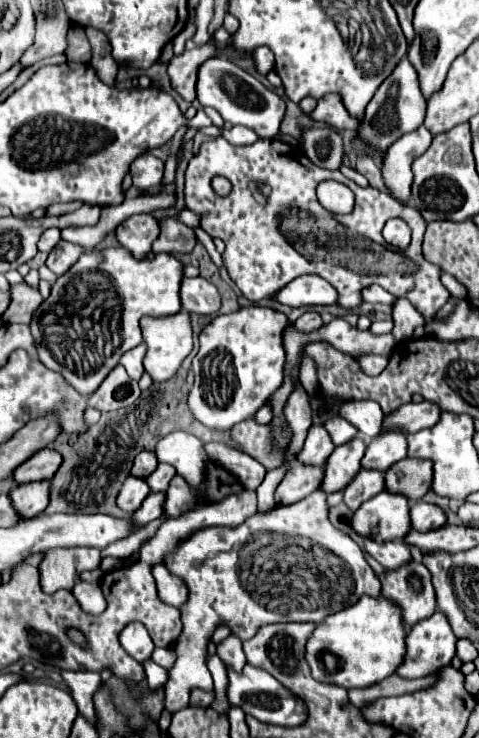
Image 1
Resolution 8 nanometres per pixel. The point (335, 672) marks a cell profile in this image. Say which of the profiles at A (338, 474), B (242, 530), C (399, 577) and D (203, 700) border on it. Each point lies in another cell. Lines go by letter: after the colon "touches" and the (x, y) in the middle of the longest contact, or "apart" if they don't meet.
A: apart
B: touches (349, 606)
C: touches (398, 606)
D: apart

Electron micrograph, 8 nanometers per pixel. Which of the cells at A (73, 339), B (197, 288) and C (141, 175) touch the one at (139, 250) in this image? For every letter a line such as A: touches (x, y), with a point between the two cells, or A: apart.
A: touches (132, 253)
B: apart
C: apart

